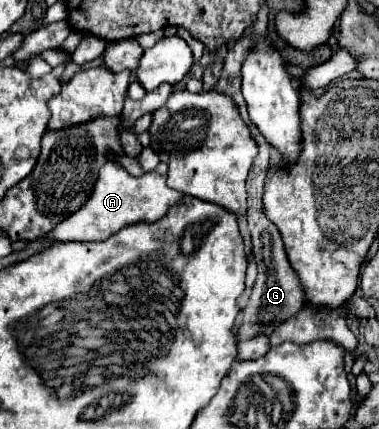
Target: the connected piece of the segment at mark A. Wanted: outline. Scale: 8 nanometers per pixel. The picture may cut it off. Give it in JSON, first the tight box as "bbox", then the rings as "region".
{"bbox":[48,162,184,242],"region":[[[108,162],[102,166],[100,176],[96,180],[96,186],[86,200],[86,204],[68,216],[64,222],[60,222],[48,236],[56,238],[58,242],[64,240],[76,240],[76,242],[96,242],[96,240],[106,240],[112,232],[118,232],[120,228],[128,224],[140,224],[140,222],[158,222],[168,214],[170,208],[180,204],[184,198],[182,192],[172,190],[166,186],[166,176],[158,172],[146,172],[138,178],[130,176],[122,166]]]}

